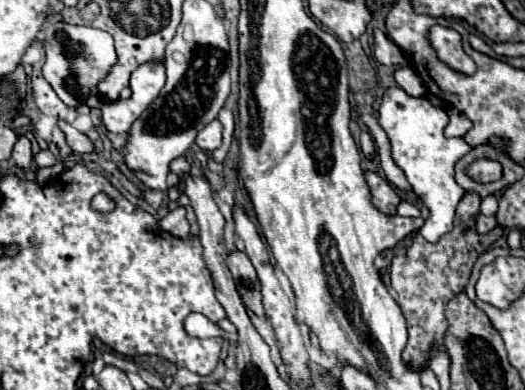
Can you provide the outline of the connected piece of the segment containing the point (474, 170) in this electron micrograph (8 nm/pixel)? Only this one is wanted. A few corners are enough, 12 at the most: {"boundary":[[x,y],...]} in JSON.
{"boundary":[[477,159],[467,175],[477,183],[491,183],[501,177],[501,163]]}

